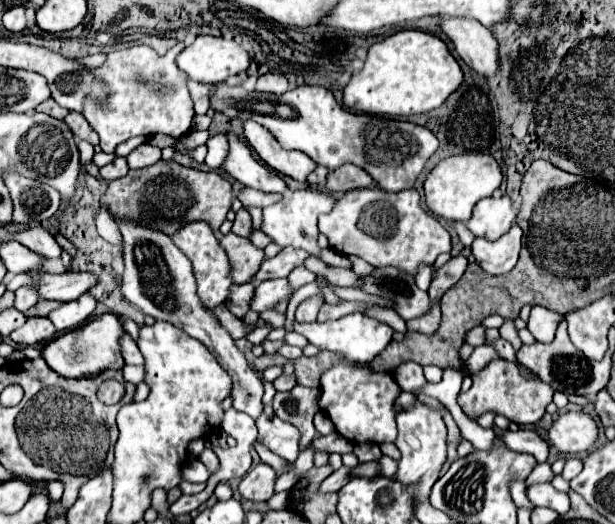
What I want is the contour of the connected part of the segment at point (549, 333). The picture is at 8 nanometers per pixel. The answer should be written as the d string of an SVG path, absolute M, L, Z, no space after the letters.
M532 307L530 319L528 319L528 331L534 335L540 343L552 343L556 335L556 327L560 323L562 315L546 309L546 307Z

